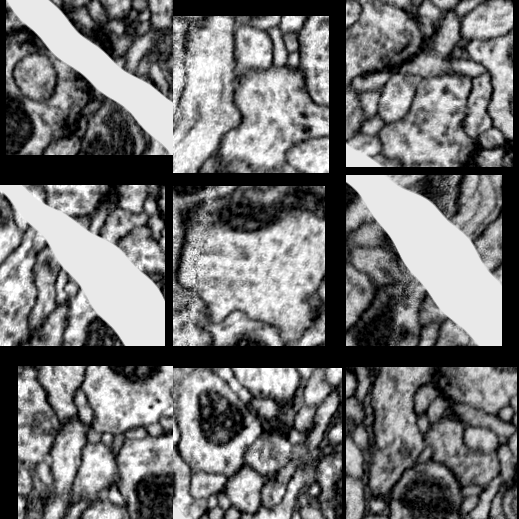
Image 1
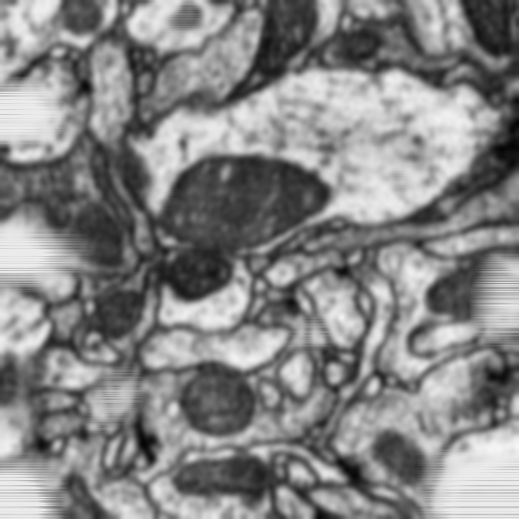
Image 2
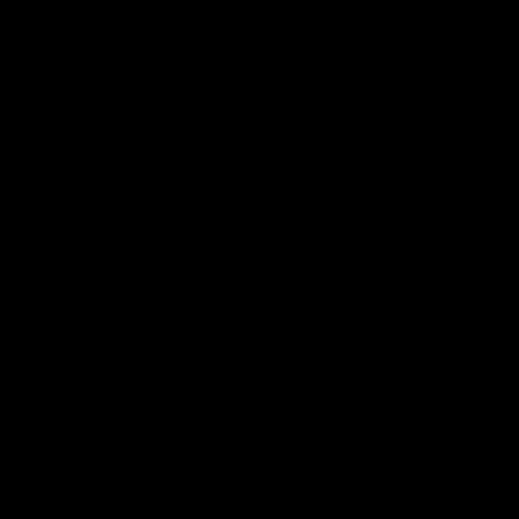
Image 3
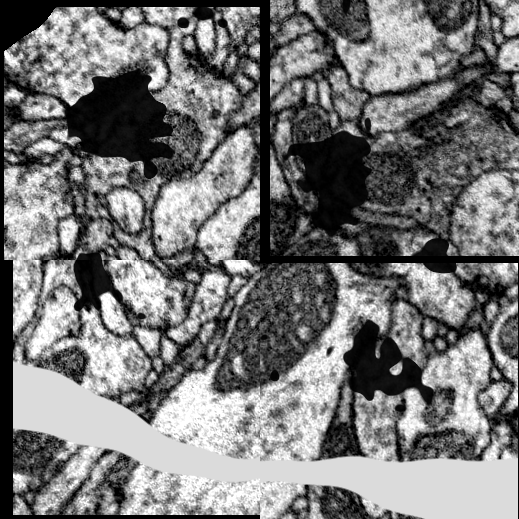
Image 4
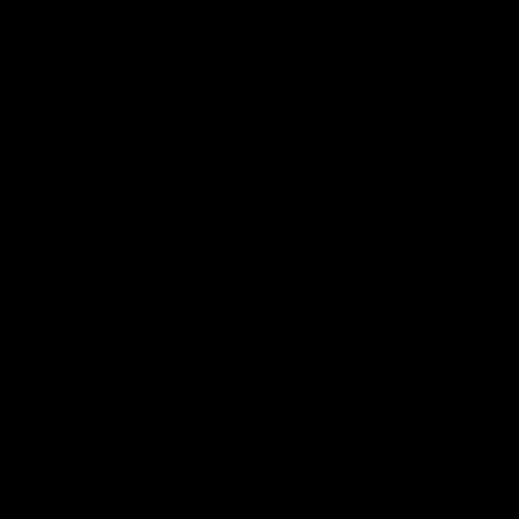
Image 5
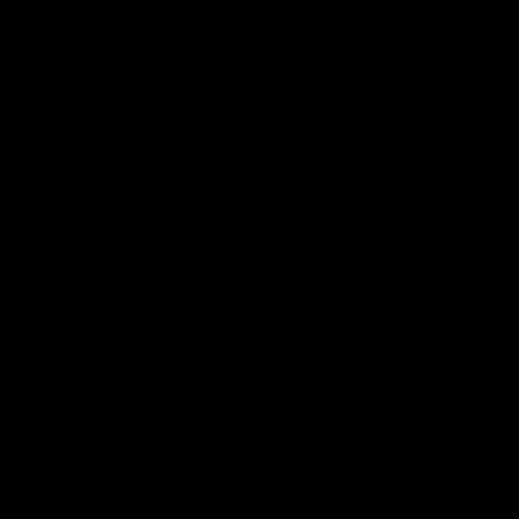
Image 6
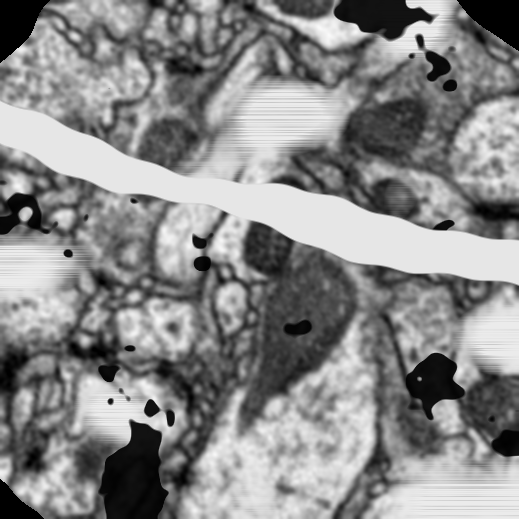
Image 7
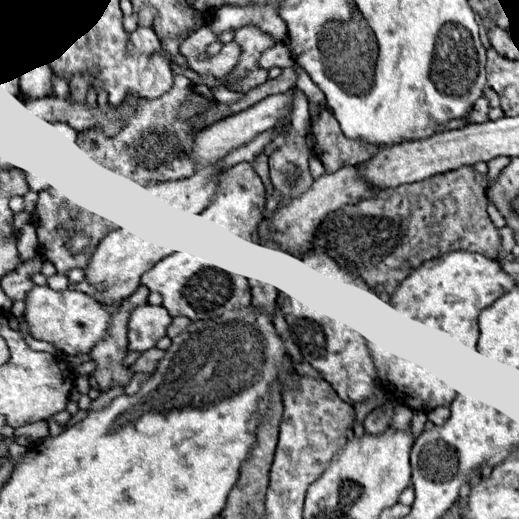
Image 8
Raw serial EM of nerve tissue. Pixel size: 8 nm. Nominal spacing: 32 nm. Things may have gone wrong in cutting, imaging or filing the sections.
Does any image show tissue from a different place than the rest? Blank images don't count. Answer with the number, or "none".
1

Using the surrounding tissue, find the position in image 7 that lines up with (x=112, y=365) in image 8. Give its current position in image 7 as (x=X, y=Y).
(x=217, y=359)

